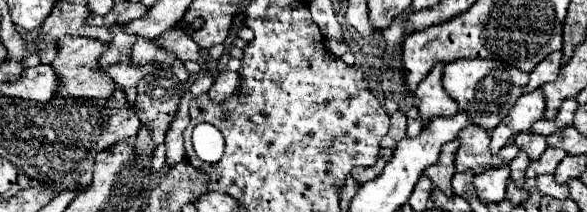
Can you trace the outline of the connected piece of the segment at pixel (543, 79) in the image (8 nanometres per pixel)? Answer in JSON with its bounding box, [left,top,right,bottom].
[524,51,562,93]

